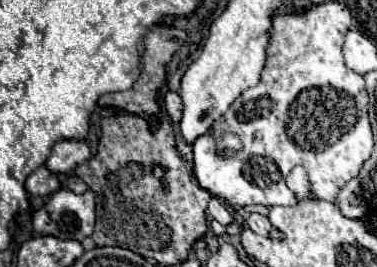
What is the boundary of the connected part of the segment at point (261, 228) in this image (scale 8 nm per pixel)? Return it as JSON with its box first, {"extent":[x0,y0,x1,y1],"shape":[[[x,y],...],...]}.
{"extent":[247,214,271,236],"shape":[[[251,214],[249,216],[249,220],[247,220],[247,224],[249,224],[249,228],[253,230],[253,232],[257,232],[257,234],[261,234],[261,236],[269,236],[269,232],[271,232],[271,222],[269,222],[269,218],[267,216],[261,216],[261,214]]]}

